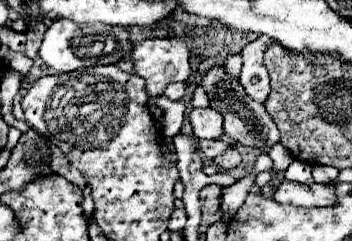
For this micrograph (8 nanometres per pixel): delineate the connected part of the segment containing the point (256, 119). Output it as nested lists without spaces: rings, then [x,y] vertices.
[[[215,65],[211,69],[207,69],[201,77],[201,83],[199,83],[205,93],[209,95],[209,101],[211,101],[211,109],[219,111],[225,119],[225,135],[229,135],[231,139],[247,145],[247,147],[253,147],[261,153],[267,153],[277,141],[279,141],[279,129],[277,125],[273,123],[273,119],[267,115],[263,103],[257,103],[255,99],[251,99],[241,81],[237,77],[231,77],[223,65]]]

